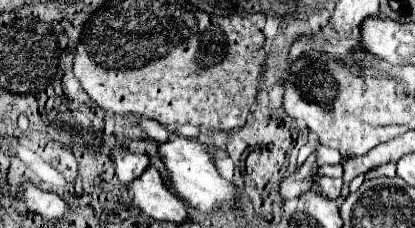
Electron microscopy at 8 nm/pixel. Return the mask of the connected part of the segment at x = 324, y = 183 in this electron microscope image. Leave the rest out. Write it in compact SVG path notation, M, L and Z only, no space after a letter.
M319 177L317 179L317 191L323 197L329 197L329 199L337 199L339 197L341 185L343 185L341 179L331 179L331 177Z

